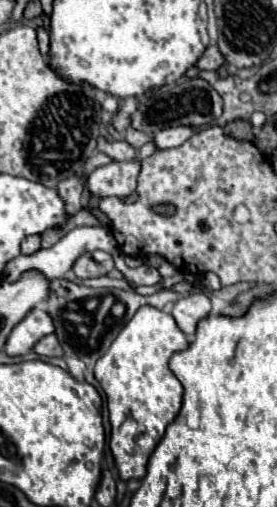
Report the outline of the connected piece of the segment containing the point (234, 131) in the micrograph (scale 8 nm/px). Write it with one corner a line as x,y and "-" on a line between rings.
236,120
236,122
228,122
226,126
226,134
240,138
240,140
252,140
254,138
254,130
252,124
248,120

